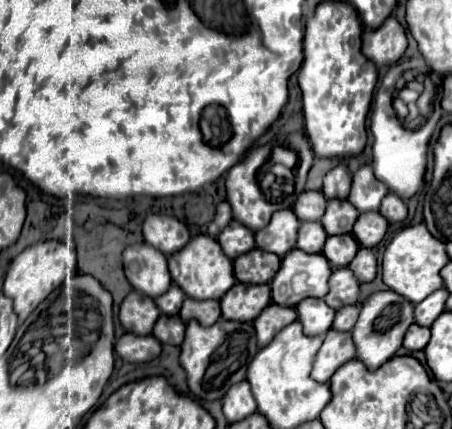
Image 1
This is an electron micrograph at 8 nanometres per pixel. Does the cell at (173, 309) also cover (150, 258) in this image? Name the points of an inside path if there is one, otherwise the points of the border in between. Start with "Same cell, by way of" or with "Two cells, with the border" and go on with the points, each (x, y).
Two cells, with the border (154, 298), (160, 297), (163, 293), (165, 293), (165, 291), (167, 291), (167, 289), (169, 289), (169, 287), (172, 284)

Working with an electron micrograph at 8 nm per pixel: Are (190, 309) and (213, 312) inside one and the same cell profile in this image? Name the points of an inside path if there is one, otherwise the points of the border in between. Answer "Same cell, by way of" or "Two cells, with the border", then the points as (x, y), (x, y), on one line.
Same cell, by way of (202, 313)

